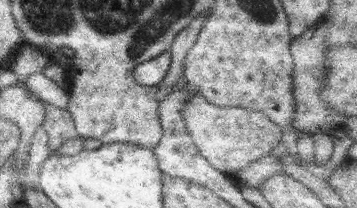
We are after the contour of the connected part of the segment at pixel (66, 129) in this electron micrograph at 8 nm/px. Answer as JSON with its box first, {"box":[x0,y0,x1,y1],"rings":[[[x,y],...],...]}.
{"box":[41,99,79,151],"rings":[[[42,99],[41,102],[45,104],[45,119],[42,121],[41,127],[47,134],[47,145],[50,151],[57,150],[67,140],[79,136],[68,109],[49,104]]]}

